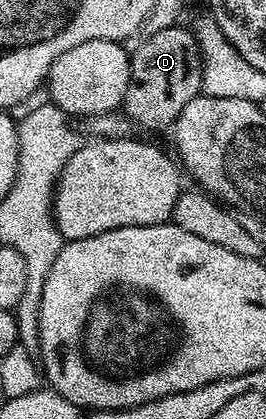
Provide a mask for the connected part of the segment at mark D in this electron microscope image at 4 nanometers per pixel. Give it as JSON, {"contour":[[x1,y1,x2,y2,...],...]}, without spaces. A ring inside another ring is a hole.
{"contour":[[181,24,164,28,161,32,148,36,145,43,132,51,129,60,129,87,125,93,123,113,130,123,142,126,145,130,165,130,172,127,174,120,183,112,187,103,202,93,201,84,201,50,192,29,184,30]]}

